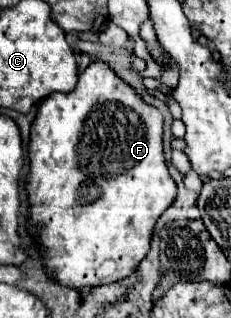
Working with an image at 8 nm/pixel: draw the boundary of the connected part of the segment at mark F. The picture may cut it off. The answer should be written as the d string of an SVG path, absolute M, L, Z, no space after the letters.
M93 60L81 74L79 82L73 92L69 94L49 94L37 112L37 118L31 124L31 142L29 142L29 164L31 172L27 178L27 194L29 194L29 204L31 204L31 222L35 226L41 226L41 244L45 246L45 266L47 272L53 280L71 286L71 288L81 288L81 286L101 286L109 282L117 282L121 278L127 278L139 262L145 258L149 252L149 242L153 236L155 222L159 216L171 206L171 202L177 196L177 186L167 170L165 154L163 154L163 114L147 104L123 78L119 78L111 66L103 60Z

